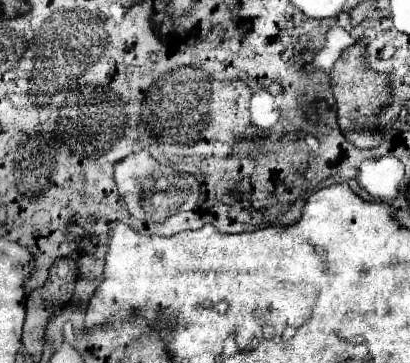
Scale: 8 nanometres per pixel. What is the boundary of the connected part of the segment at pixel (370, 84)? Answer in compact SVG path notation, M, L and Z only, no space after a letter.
M354 43L344 51L332 69L332 89L336 97L338 123L348 143L358 149L374 149L384 141L384 131L378 129L378 113L392 101L392 83L388 75L378 75L366 65L366 45Z

